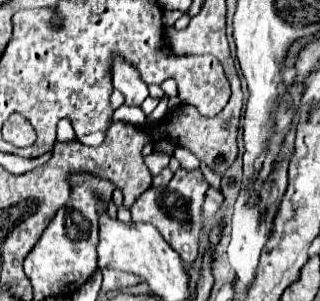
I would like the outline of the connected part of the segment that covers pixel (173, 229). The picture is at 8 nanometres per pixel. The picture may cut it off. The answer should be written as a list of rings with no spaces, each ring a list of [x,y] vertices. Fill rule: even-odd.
[[[178,170],[166,188],[150,188],[142,194],[134,206],[132,222],[148,222],[158,228],[162,238],[180,254],[186,264],[192,264],[198,256],[200,246],[200,232],[202,232],[202,204],[208,192],[208,182],[202,176],[202,170],[186,172]]]

